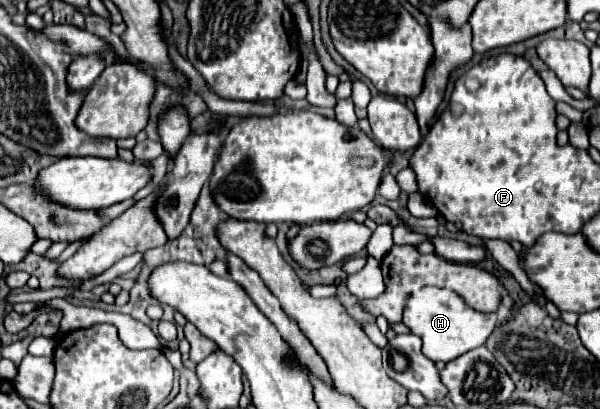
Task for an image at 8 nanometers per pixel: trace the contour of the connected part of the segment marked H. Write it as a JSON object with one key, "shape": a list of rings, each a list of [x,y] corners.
{"shape":[[[423,287],[417,293],[413,293],[407,299],[405,311],[403,311],[403,323],[411,329],[413,335],[421,337],[423,341],[423,353],[431,361],[443,361],[449,363],[457,359],[459,355],[481,347],[485,339],[491,335],[491,331],[497,325],[495,313],[477,313],[471,307],[463,303],[463,299],[449,291],[439,287]]]}

